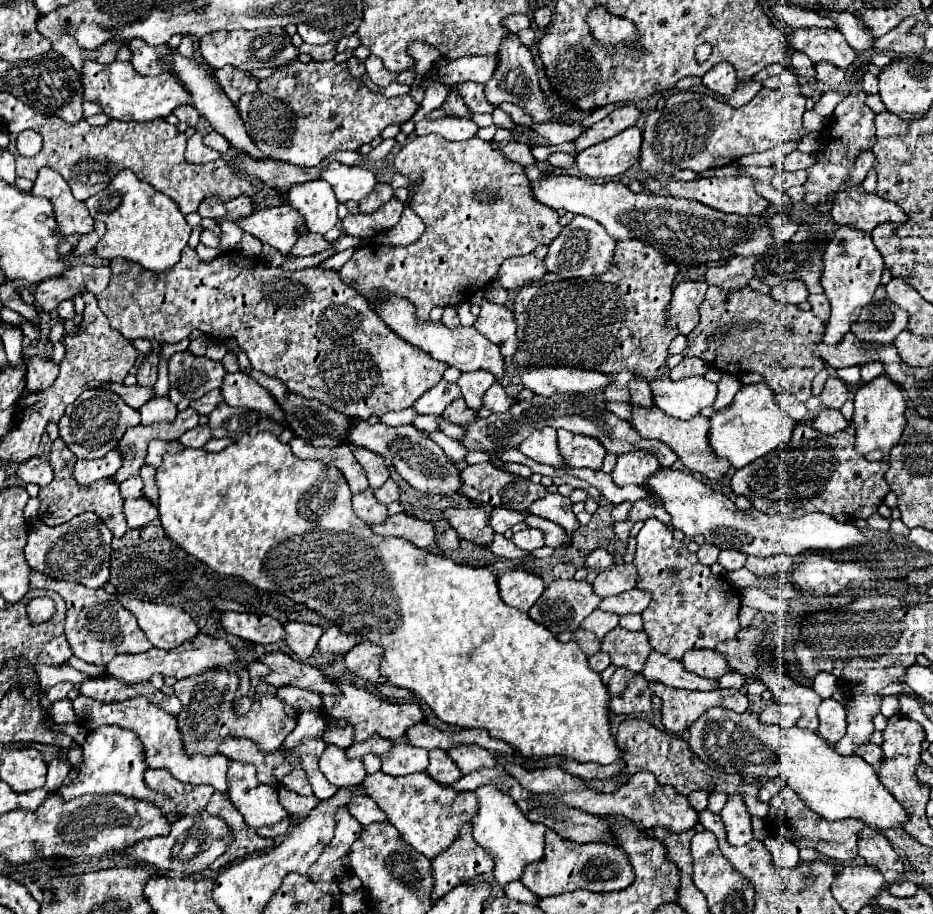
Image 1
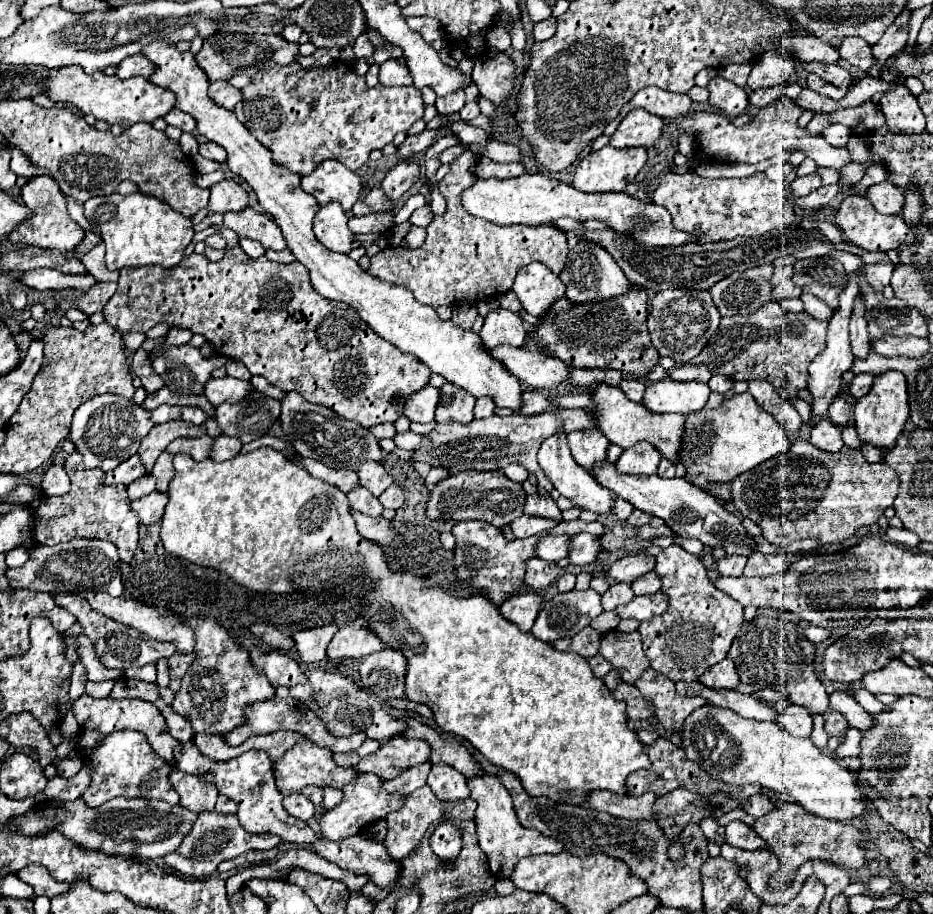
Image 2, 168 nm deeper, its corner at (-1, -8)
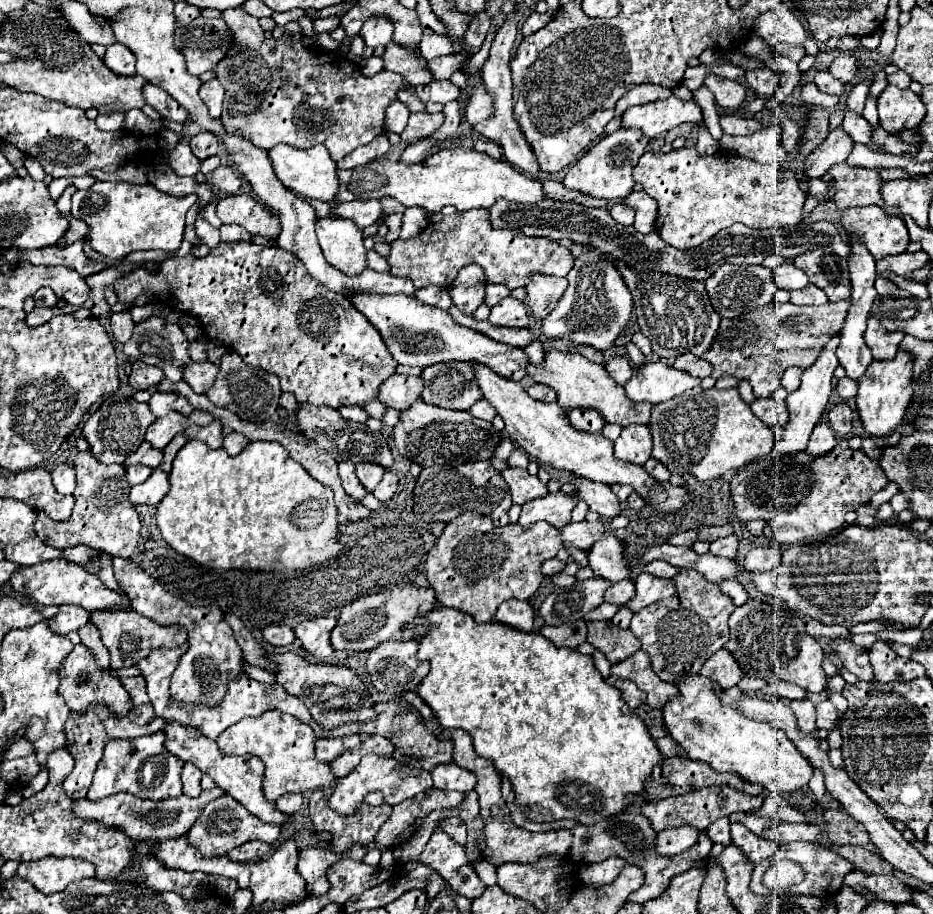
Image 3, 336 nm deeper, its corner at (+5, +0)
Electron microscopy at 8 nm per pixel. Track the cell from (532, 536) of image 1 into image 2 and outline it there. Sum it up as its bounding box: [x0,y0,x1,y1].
[535,535,569,561]

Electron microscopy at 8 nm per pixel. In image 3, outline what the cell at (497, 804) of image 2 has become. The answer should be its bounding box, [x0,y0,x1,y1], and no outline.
[451,729,571,867]

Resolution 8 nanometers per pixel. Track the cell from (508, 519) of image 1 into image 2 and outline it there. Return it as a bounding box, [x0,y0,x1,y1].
[511,515,557,539]

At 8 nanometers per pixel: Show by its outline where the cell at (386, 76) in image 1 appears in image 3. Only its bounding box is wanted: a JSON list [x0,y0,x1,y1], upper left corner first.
[383,41,431,85]

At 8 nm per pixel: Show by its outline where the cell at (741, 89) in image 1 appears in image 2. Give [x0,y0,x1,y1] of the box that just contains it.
[749,85,783,109]

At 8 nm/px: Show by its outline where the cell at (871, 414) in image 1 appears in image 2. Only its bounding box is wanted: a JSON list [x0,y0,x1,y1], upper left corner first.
[855,371,909,449]

